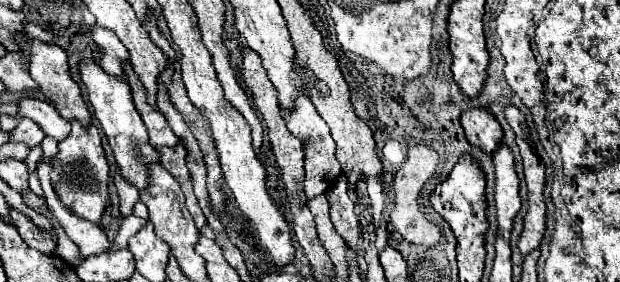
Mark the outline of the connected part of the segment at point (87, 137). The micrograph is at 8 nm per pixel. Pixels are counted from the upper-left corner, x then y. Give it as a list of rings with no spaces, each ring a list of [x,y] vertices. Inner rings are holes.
[[[74,120],[70,136],[58,144],[58,154],[50,160],[50,164],[52,164],[50,182],[52,182],[54,192],[62,200],[62,204],[84,220],[100,222],[106,202],[108,202],[110,166],[106,162],[104,148],[100,144],[100,134],[96,126],[84,128]]]

